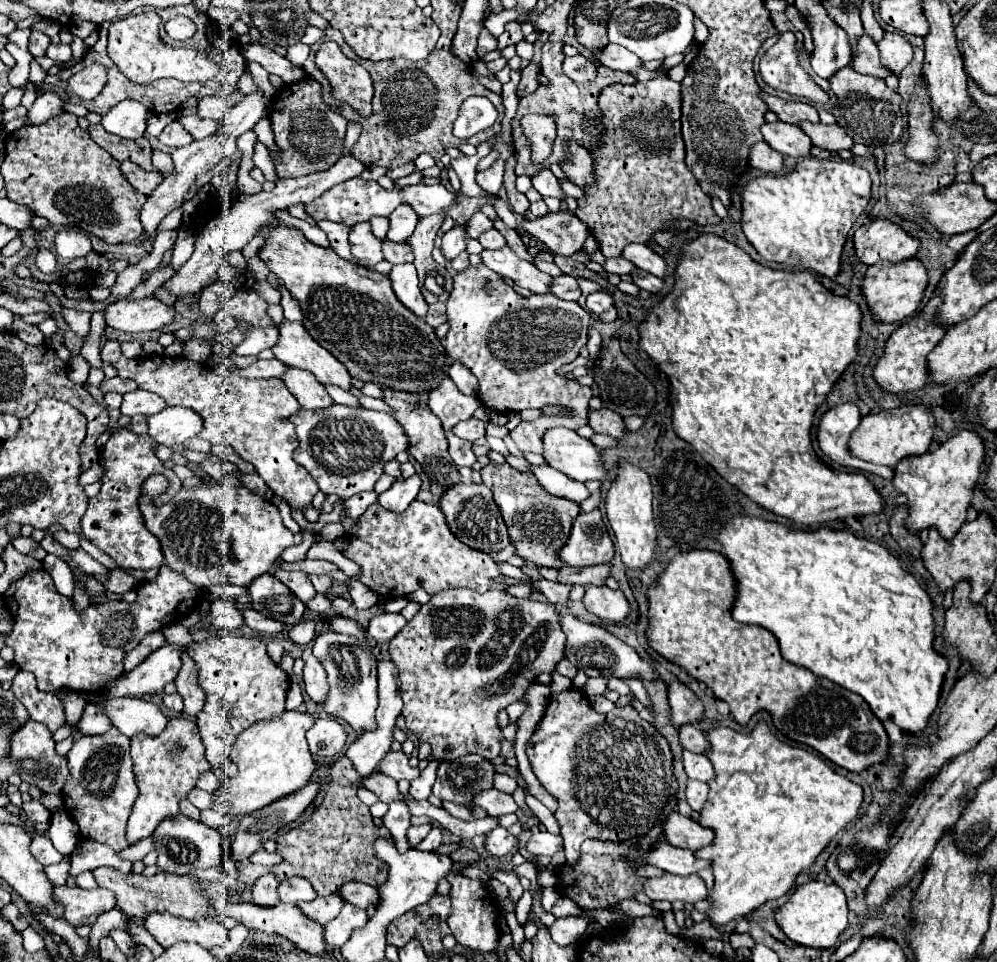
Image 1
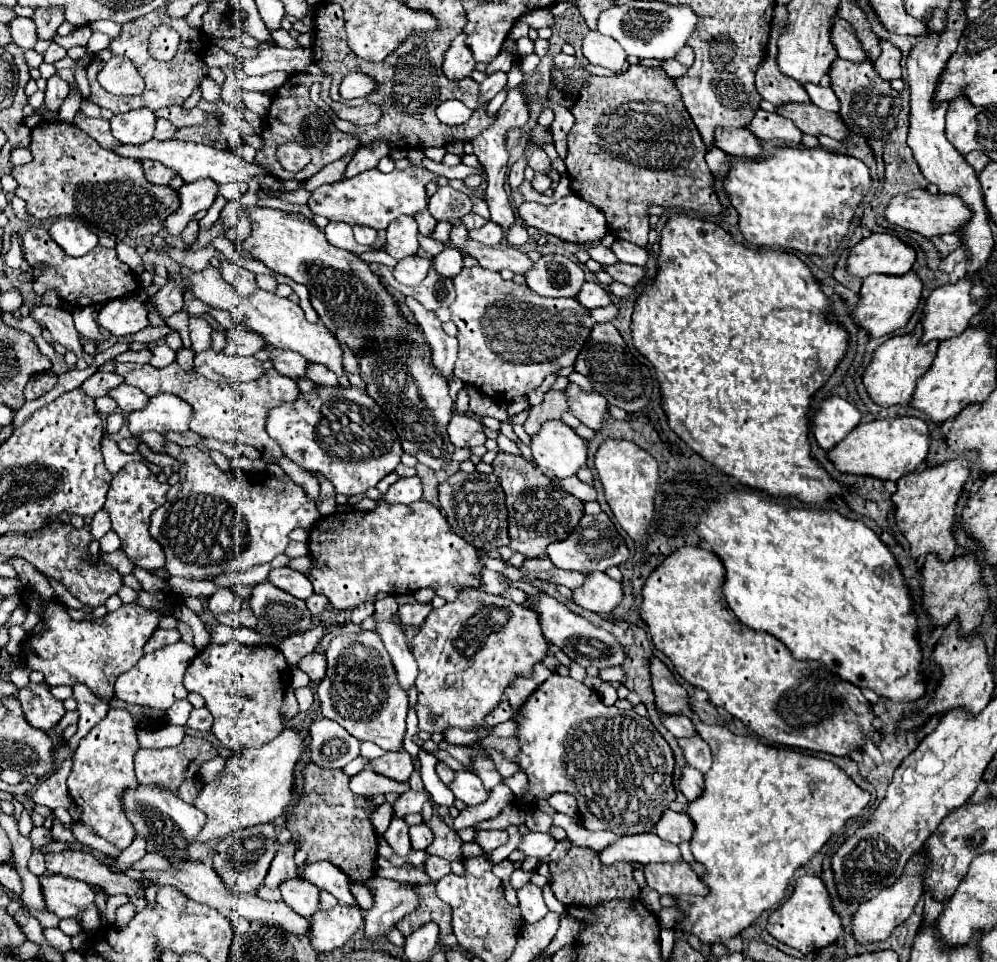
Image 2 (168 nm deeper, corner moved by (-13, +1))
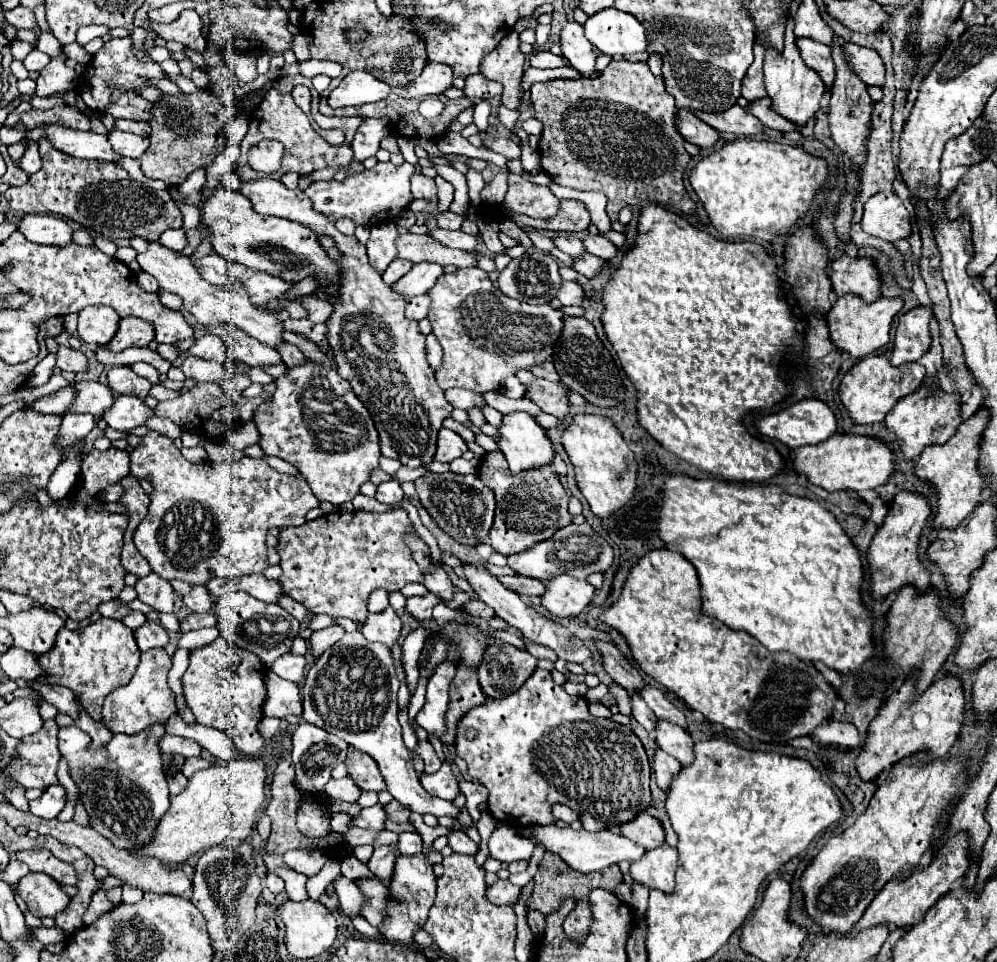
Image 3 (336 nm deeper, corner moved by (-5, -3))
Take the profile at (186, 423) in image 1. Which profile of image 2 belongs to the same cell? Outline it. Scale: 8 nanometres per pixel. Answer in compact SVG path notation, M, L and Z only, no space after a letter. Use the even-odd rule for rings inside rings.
M158 394L150 398L148 406L132 412L128 416L128 430L132 434L144 434L144 432L188 432L190 430L190 406L174 396L174 394Z

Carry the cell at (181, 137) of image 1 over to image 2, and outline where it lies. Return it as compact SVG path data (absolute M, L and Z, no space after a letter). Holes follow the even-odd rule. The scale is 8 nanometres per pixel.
M164 118L156 120L154 138L158 138L158 140L172 140L176 136L176 132L178 132L178 128L174 124L170 124L170 120L164 120Z

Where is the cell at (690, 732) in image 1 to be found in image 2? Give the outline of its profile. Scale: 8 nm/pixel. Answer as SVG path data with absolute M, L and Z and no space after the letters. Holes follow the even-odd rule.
M678 714L678 716L664 716L664 726L676 736L676 738L682 738L682 736L696 736L696 728L694 728L694 722L684 716L684 714Z

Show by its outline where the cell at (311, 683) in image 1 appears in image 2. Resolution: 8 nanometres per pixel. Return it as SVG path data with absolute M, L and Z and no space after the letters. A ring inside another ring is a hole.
M312 652L302 658L298 668L304 670L312 682L322 682L322 676L326 672L326 656L320 652Z

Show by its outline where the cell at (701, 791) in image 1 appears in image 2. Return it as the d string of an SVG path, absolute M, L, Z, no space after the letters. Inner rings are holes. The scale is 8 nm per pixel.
M686 766L682 772L680 786L678 786L684 792L684 796L688 800L696 800L698 796L702 796L702 786L704 786L704 774L692 766Z

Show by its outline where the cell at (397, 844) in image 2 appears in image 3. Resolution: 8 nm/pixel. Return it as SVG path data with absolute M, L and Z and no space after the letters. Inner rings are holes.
M380 846L372 852L366 866L378 880L390 882L392 872L394 872L394 860L396 860L396 848L394 846Z

